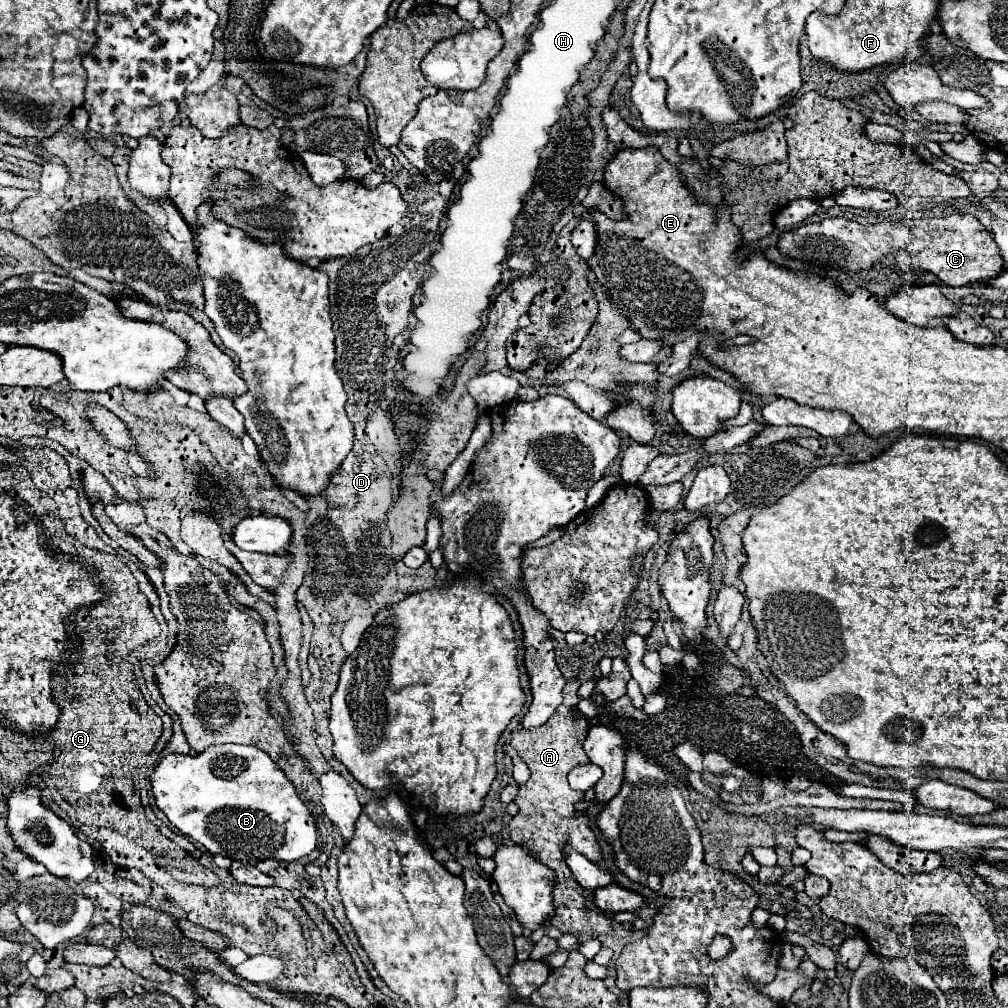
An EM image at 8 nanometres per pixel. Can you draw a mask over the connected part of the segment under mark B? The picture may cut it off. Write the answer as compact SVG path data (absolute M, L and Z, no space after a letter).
M223 744L209 746L201 754L167 754L151 774L151 790L157 808L167 820L185 836L197 840L209 854L221 854L231 860L257 864L271 858L293 862L315 850L317 830L315 820L303 800L297 796L293 784L277 768L277 764L255 746Z

